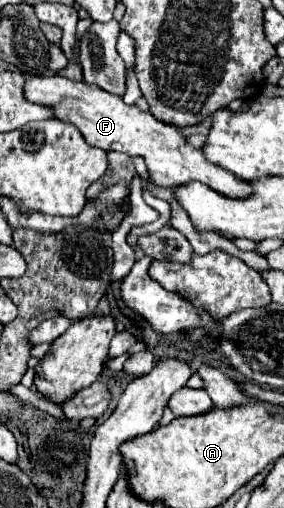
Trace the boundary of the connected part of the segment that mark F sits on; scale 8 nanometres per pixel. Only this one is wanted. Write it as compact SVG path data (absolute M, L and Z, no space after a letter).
M52 75L52 77L28 77L24 85L26 99L42 105L50 105L56 111L56 119L72 123L80 129L82 137L92 145L104 151L120 151L126 155L142 155L146 159L146 167L150 177L162 187L176 187L190 181L200 181L212 187L218 193L230 197L248 197L250 185L236 179L230 171L216 167L204 159L200 149L194 149L186 143L186 139L172 127L158 119L152 113L140 111L136 105L126 105L120 95L112 95L108 91L100 91L100 87L92 87L84 81L72 81L68 77Z

